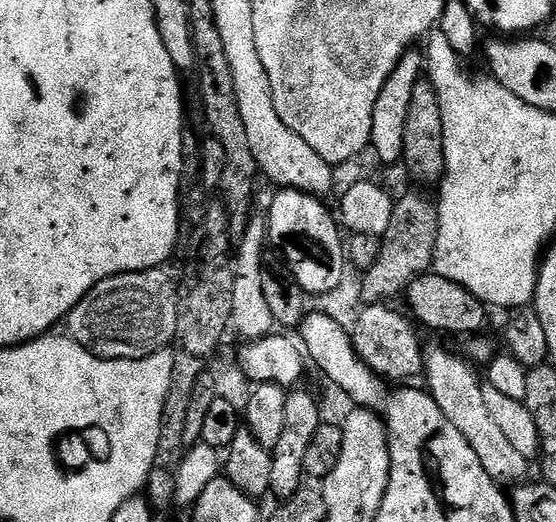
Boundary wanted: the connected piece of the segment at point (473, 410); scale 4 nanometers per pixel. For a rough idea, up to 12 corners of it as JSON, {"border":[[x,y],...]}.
{"border":[[428,346],[426,390],[500,485],[529,460],[493,425],[466,358]]}

